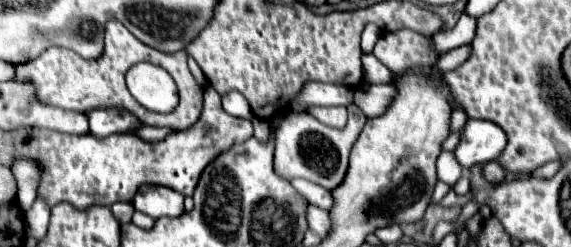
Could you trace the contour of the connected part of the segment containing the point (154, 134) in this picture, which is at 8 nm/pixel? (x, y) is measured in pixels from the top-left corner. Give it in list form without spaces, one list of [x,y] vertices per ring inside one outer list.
[[[138,126],[138,130],[132,130],[134,136],[142,138],[142,140],[148,140],[148,142],[162,140],[162,138],[166,138],[170,132],[172,132],[170,128],[152,128],[152,126]]]

